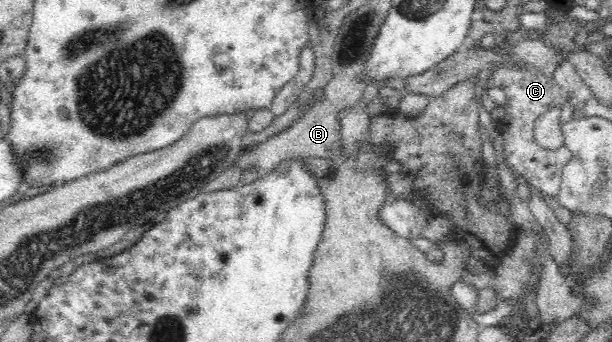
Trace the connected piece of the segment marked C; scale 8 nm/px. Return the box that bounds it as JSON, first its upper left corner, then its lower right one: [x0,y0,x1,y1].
[487,36,573,197]

